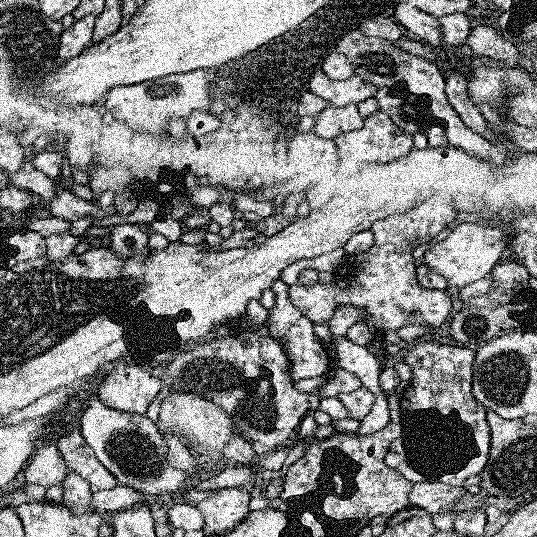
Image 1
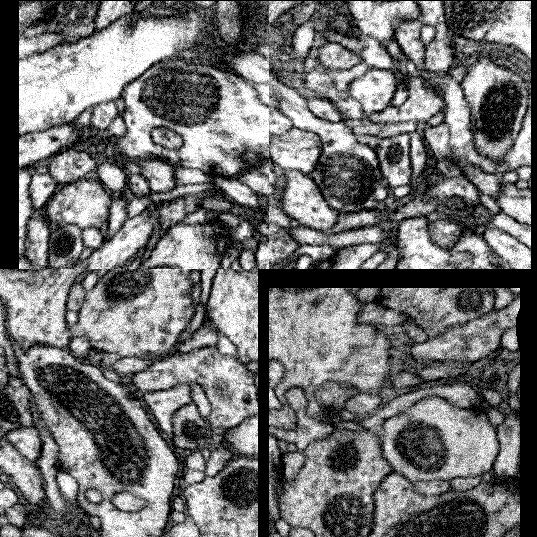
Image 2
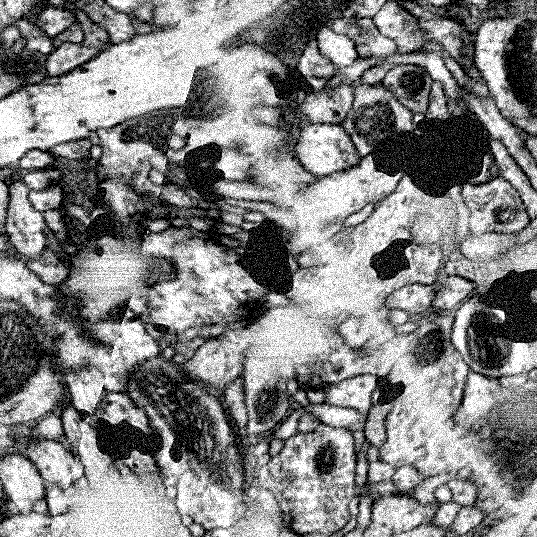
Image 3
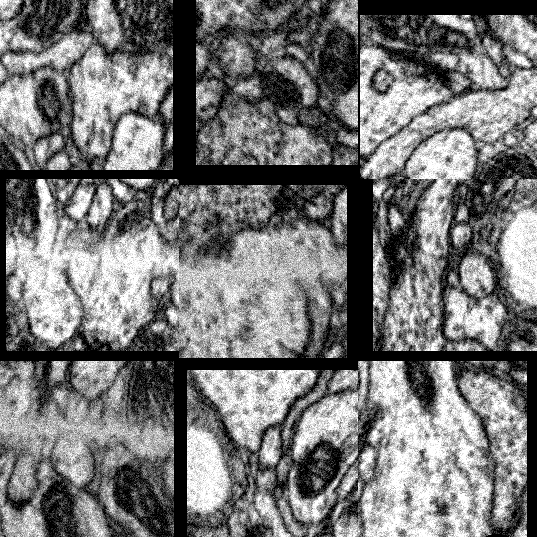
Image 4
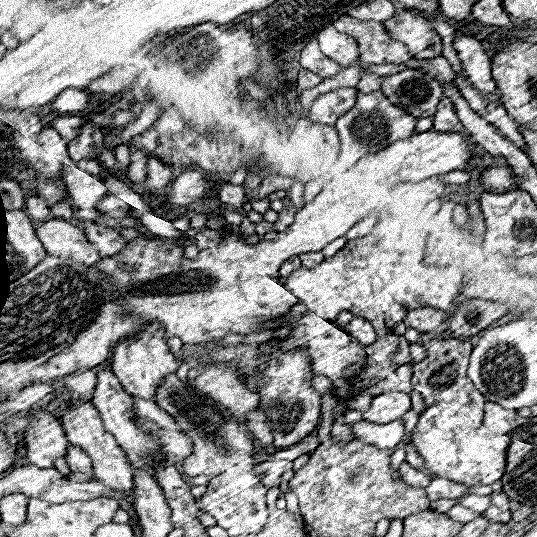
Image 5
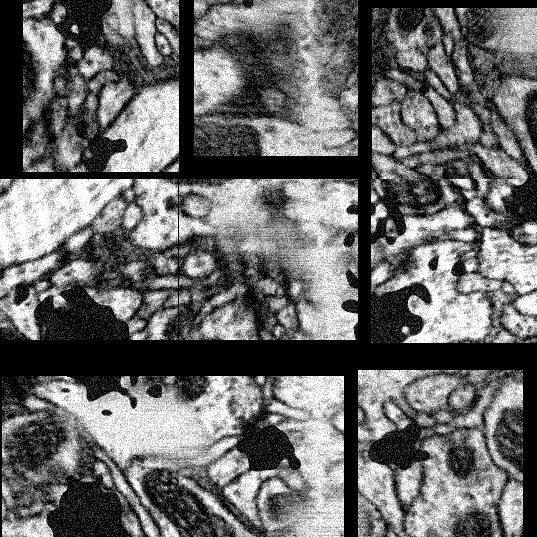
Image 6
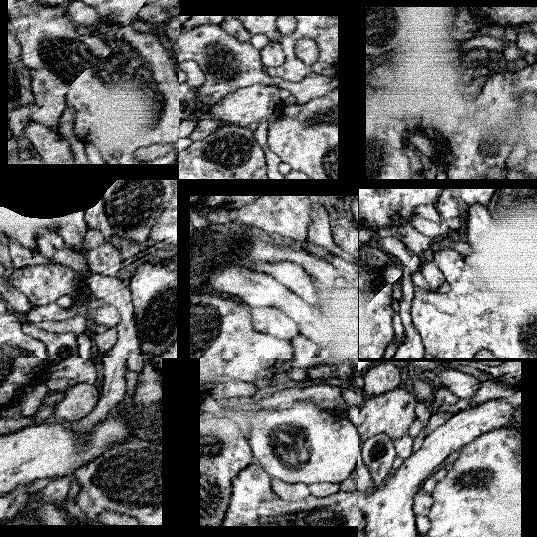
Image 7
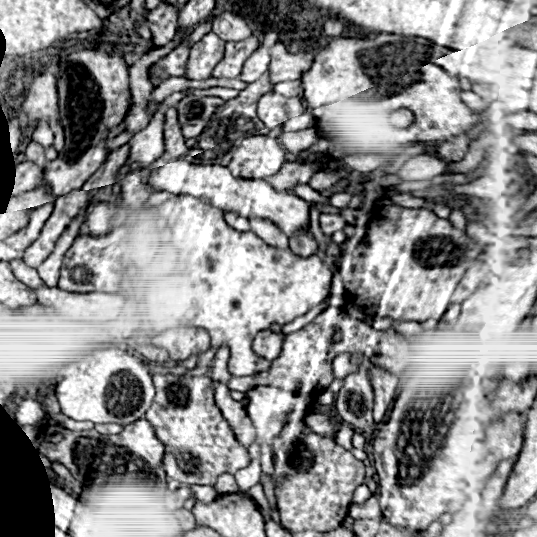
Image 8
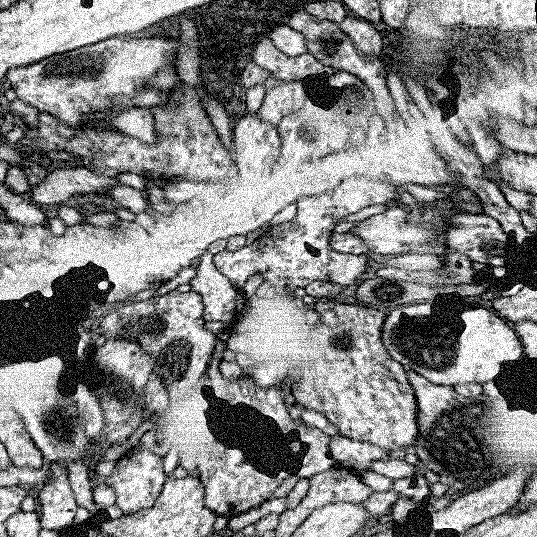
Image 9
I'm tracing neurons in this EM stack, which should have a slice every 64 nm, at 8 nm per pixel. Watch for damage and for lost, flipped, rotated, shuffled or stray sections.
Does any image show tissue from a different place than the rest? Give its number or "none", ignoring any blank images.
4

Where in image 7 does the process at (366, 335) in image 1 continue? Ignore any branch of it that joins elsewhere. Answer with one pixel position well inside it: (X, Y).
(273, 56)

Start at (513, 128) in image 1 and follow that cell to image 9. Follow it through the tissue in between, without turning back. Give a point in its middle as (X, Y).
(512, 138)

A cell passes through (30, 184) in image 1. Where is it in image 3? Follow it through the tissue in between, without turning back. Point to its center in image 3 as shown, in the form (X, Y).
(26, 228)

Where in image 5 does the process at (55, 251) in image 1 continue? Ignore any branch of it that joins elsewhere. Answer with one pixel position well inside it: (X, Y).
(109, 241)

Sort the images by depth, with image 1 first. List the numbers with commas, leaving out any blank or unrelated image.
1, 9, 5, 3, 8, 6, 2, 7

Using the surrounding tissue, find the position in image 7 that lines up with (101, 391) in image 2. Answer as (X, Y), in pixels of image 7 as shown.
(126, 47)

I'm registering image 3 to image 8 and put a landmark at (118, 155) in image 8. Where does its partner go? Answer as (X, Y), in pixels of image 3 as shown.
(489, 113)

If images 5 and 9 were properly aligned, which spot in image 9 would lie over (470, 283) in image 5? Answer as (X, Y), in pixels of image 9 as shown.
(385, 270)

